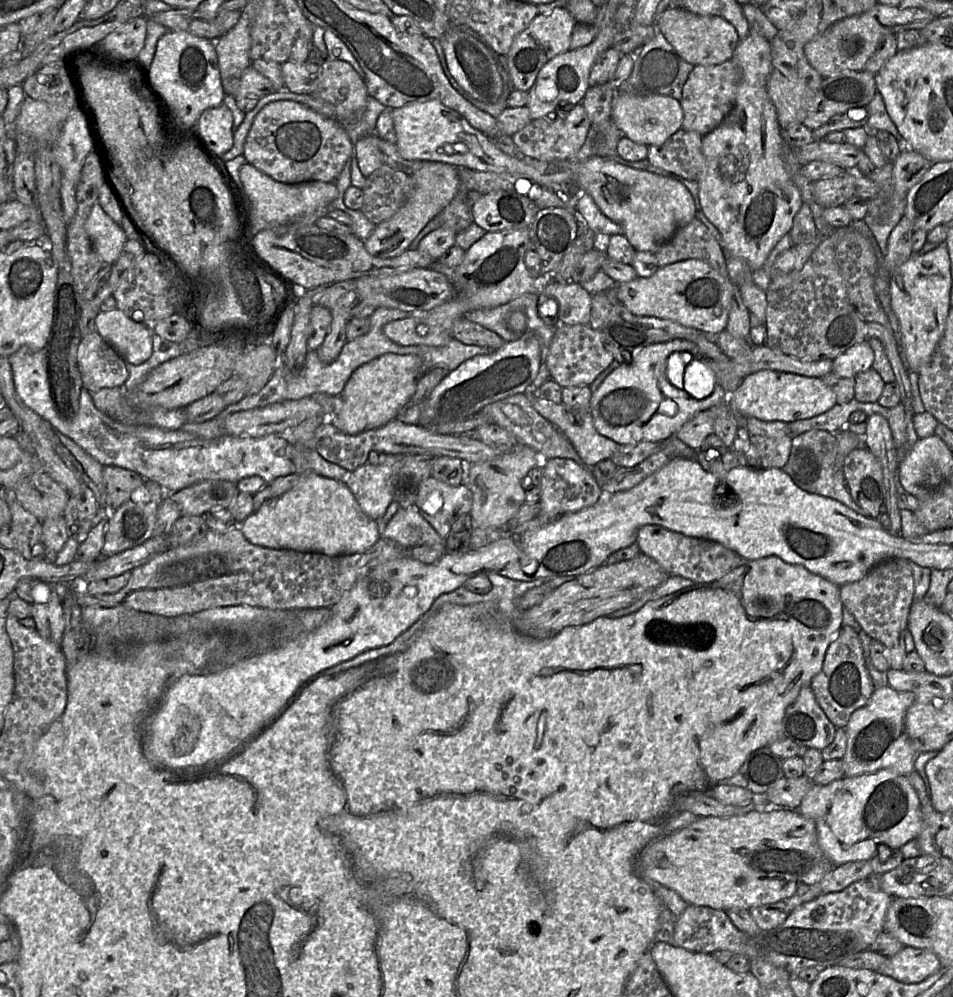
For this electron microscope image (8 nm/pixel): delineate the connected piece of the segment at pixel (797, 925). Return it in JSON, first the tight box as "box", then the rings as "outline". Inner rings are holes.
{"box":[671,875,893,976],"outline":[[[870,875],[863,880],[852,883],[842,891],[819,896],[795,908],[779,927],[761,932],[757,936],[750,936],[738,930],[723,910],[688,905],[675,924],[671,944],[693,952],[713,954],[718,950],[729,950],[734,954],[744,955],[748,959],[762,958],[784,968],[791,976],[809,967],[816,967],[821,970],[828,966],[838,965],[844,958],[853,953],[869,950],[869,946],[884,931],[886,912],[893,898],[881,889],[879,876]]]}

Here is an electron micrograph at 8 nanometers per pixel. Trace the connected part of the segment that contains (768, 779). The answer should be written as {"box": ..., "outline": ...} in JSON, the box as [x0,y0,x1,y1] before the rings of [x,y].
{"box":[719,747,783,794],"outline":[[[764,747],[752,752],[733,776],[719,784],[739,786],[753,794],[762,794],[783,778],[783,760]]]}

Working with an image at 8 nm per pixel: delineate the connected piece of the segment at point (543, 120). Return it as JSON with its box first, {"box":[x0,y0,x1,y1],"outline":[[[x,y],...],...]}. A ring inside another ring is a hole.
{"box":[513,103,591,161],"outline":[[[582,103],[561,107],[552,115],[531,120],[513,136],[523,155],[539,161],[568,160],[579,151],[591,126],[588,114]]]}

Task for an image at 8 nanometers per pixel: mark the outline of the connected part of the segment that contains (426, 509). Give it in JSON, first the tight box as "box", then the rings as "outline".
{"box":[415,475,472,539],"outline":[[[431,475],[421,485],[415,506],[437,533],[446,539],[455,516],[470,514],[472,500],[467,484],[451,486]]]}

